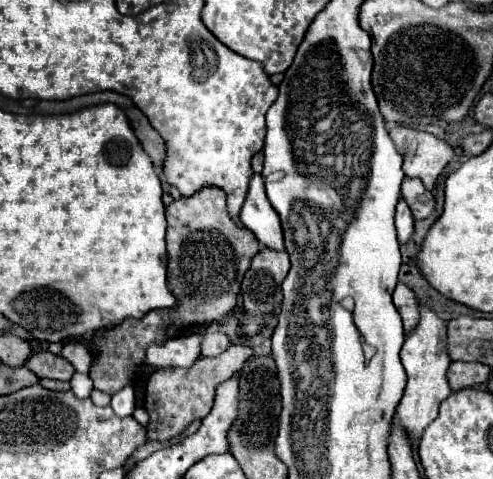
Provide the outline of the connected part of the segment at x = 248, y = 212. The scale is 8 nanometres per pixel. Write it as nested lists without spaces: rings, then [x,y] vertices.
[[[253,174],[253,178],[251,178],[249,194],[247,194],[247,200],[241,210],[241,220],[257,236],[261,246],[267,246],[273,250],[283,250],[281,222],[265,194],[263,178],[259,174]]]

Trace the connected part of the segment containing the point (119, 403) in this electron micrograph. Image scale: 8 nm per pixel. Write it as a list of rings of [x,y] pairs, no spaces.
[[[125,386],[111,398],[111,408],[119,416],[131,416],[135,410],[135,392],[131,386]]]

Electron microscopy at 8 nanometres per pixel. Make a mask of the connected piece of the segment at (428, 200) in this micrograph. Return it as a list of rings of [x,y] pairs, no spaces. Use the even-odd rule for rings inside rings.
[[[405,178],[403,180],[403,186],[401,186],[401,192],[403,192],[403,198],[407,200],[415,220],[423,220],[427,218],[433,208],[435,208],[435,198],[431,192],[425,190],[423,182],[417,180],[417,178]]]

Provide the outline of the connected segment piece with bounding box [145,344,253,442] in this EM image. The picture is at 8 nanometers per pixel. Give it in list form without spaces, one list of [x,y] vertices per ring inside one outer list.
[[[229,346],[223,354],[215,358],[199,358],[191,368],[161,368],[157,370],[149,382],[145,392],[145,410],[149,414],[147,438],[149,440],[171,440],[179,436],[193,420],[201,420],[209,414],[215,398],[215,386],[231,378],[235,372],[243,368],[243,364],[251,358],[253,348],[249,346]]]

